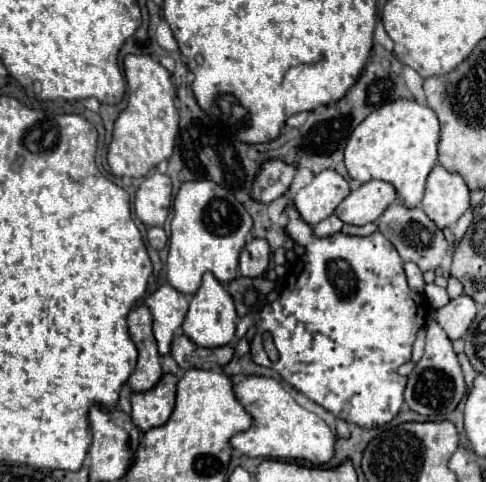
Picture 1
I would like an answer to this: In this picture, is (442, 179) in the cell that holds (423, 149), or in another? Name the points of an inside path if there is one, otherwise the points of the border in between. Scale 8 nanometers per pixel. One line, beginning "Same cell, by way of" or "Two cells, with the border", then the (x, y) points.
Two cells, with the border (421, 205), (425, 190), (425, 183), (428, 179), (428, 174), (430, 174), (432, 168), (434, 168), (434, 166), (437, 166), (438, 164)

